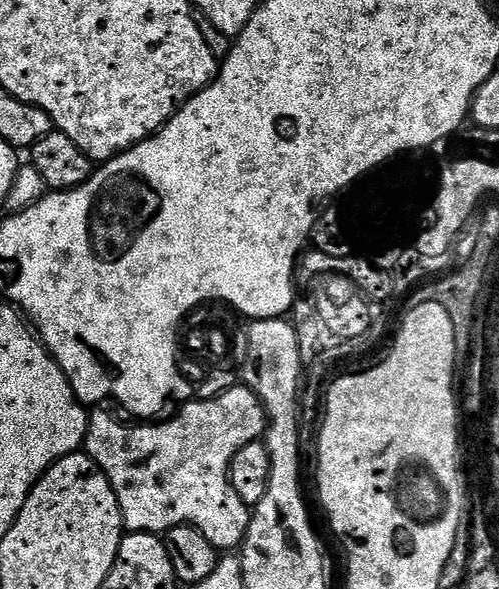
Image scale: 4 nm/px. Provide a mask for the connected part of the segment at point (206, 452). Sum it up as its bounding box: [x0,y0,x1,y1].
[84,387,267,551]

